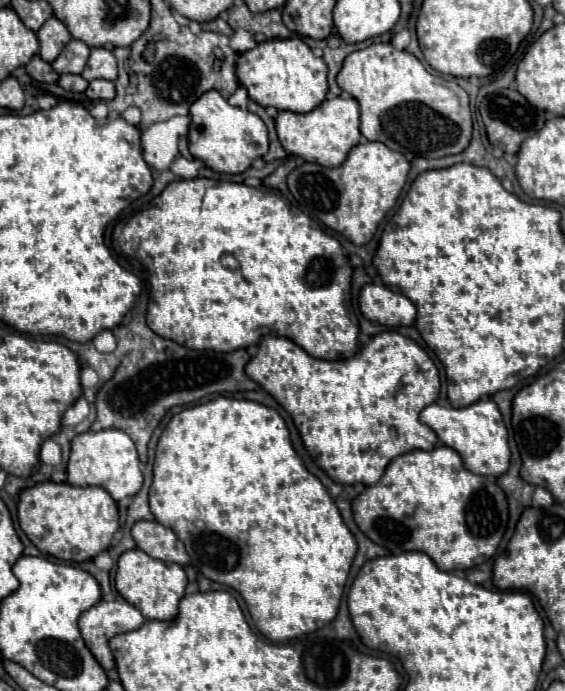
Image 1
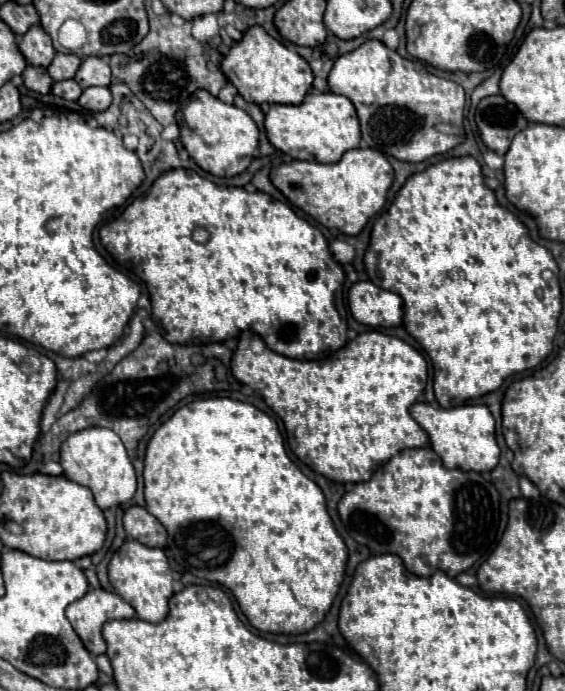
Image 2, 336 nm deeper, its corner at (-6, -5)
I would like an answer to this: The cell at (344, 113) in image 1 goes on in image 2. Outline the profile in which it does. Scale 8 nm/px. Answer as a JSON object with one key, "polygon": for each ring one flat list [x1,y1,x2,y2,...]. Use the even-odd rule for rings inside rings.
{"polygon":[[308,92,304,102,298,106,272,104,264,126,270,144,296,160,338,162,346,150,360,144,360,122,352,102,332,92]]}

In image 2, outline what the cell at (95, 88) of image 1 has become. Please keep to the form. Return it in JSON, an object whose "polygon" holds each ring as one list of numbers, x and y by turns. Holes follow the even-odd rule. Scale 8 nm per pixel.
{"polygon":[[92,86,92,88,86,88,78,100,78,104,86,110,92,110,92,112,102,112,110,106,112,102,112,92,104,86]]}

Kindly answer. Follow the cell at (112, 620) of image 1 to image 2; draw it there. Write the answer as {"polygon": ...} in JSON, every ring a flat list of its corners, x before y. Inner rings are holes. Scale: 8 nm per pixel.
{"polygon":[[88,590,84,598,66,608,66,618,92,656,106,654,106,642,102,638,102,626,106,622,132,620,134,616,136,612,128,602,106,590]]}

